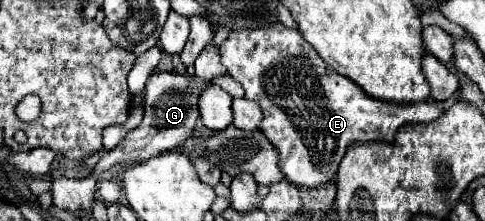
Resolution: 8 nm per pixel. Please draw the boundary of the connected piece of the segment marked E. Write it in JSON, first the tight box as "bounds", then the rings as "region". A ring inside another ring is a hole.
{"bounds":[221,22,445,190],"region":[[[281,22],[269,24],[261,30],[241,30],[229,34],[229,38],[221,46],[221,62],[227,72],[245,88],[245,98],[261,106],[261,132],[279,152],[279,168],[283,172],[283,178],[289,184],[305,190],[321,188],[327,182],[333,182],[339,162],[343,160],[349,146],[365,142],[393,144],[395,134],[403,124],[429,124],[445,112],[443,102],[391,104],[365,96],[365,92],[349,78],[329,68],[297,30],[285,28]]]}

